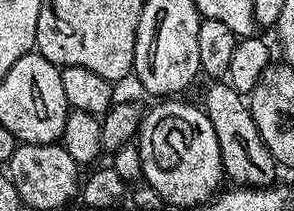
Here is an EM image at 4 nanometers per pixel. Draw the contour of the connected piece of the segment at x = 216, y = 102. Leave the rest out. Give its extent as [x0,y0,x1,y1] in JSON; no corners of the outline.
[202,81,277,187]

